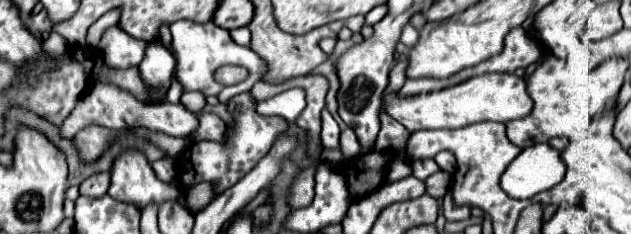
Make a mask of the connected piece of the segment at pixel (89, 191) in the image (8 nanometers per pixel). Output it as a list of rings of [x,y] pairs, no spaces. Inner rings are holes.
[[[102,172],[102,174],[94,174],[88,180],[84,180],[80,184],[80,194],[88,196],[88,198],[102,198],[108,194],[110,188],[110,174]]]

